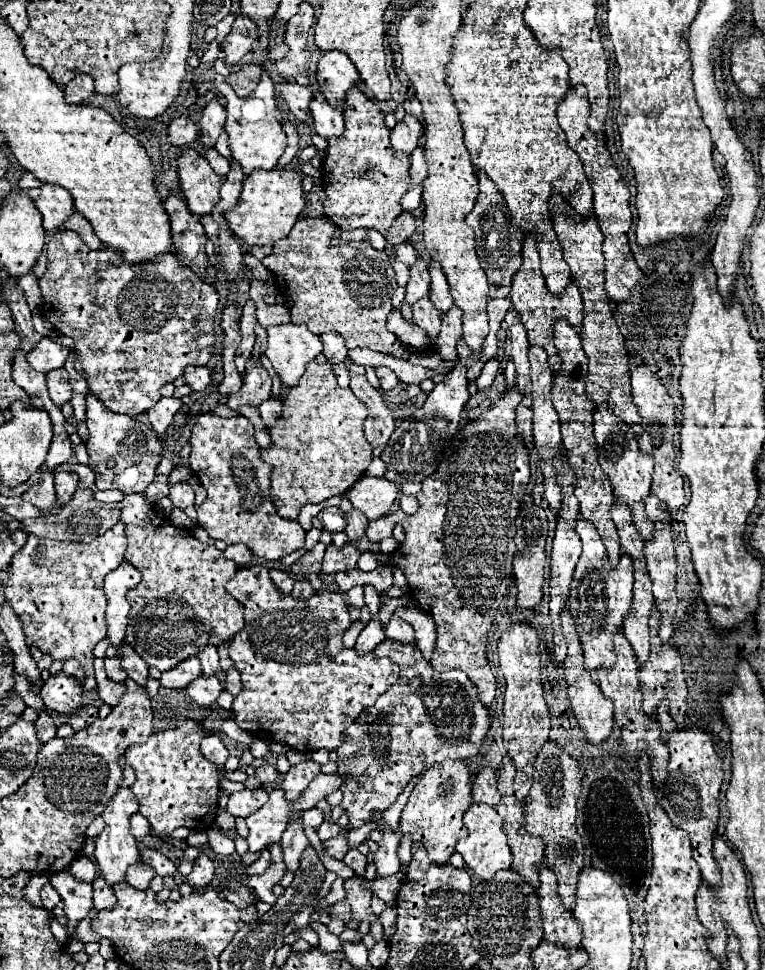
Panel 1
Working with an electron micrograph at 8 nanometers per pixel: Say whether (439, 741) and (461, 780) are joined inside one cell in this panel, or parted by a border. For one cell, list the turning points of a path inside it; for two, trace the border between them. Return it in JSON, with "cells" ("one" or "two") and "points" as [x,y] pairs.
{"cells":"two","points":[[420,776],[429,767],[443,763],[447,759],[467,762]]}

